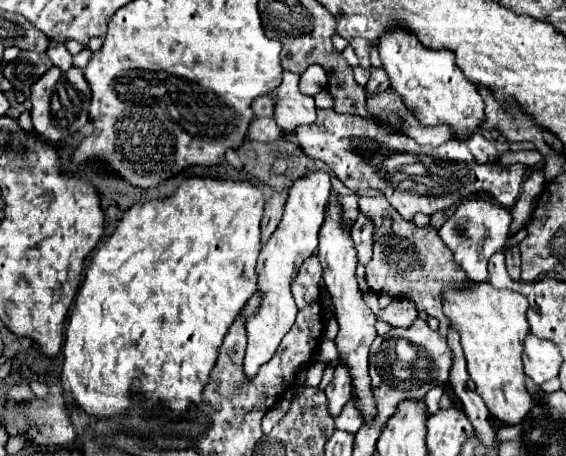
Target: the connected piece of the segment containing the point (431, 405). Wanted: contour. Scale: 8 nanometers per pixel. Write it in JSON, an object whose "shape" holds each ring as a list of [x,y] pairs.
{"shape":[[[443,384],[436,385],[430,389],[424,397],[428,415],[431,416],[439,410],[439,400],[445,393],[446,387],[447,386]]]}

